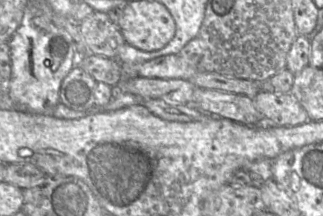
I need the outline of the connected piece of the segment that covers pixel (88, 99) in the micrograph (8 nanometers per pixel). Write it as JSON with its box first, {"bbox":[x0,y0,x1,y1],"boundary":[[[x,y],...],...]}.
{"bbox":[60,65,97,111],"boundary":[[[75,65],[61,83],[60,102],[75,111],[90,109],[95,106],[94,89],[96,84],[97,81]]]}

